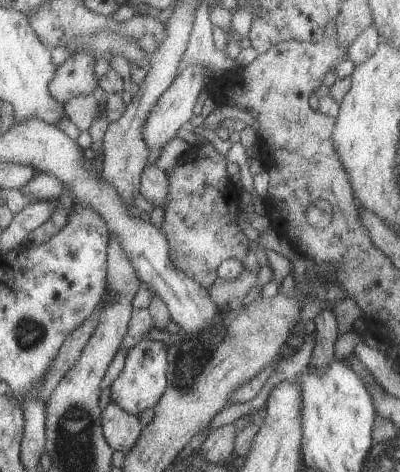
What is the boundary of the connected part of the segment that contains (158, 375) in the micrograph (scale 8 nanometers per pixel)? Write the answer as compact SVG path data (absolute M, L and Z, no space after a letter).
M150 339L142 340L127 352L123 371L110 385L110 399L118 408L133 415L138 415L144 408L153 408L166 390L168 371L167 344Z

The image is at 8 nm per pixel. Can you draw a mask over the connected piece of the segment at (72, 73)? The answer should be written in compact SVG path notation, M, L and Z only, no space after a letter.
M87 51L72 53L62 65L56 67L54 80L50 82L50 94L58 102L68 102L74 96L92 93L99 76L94 72L96 58Z

